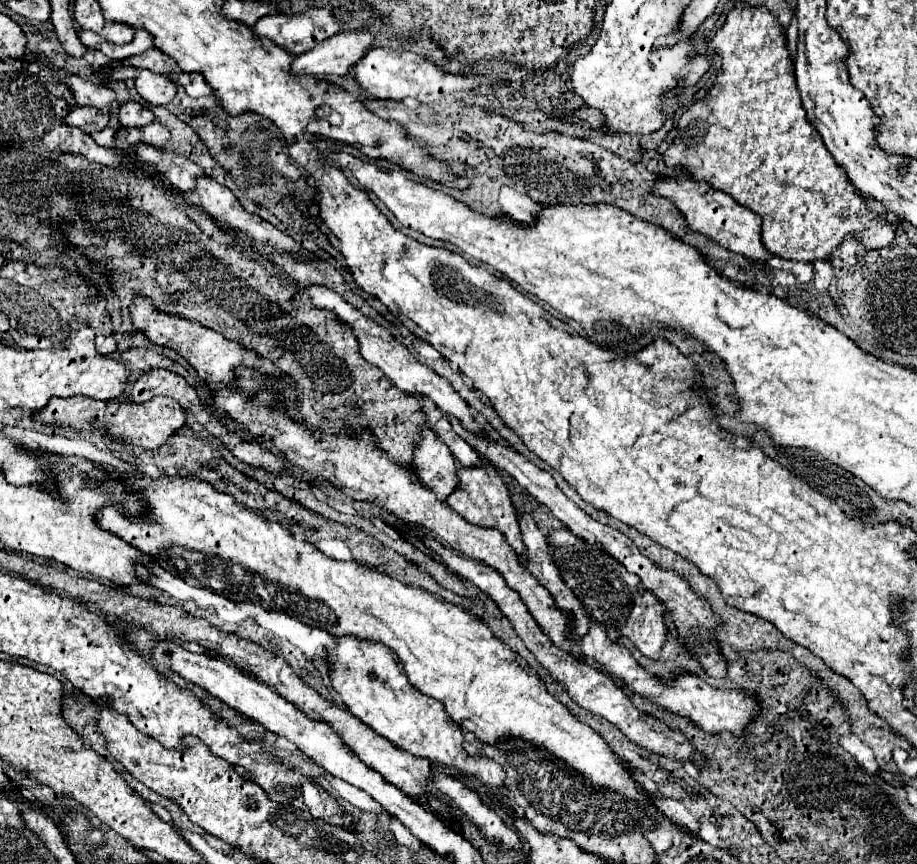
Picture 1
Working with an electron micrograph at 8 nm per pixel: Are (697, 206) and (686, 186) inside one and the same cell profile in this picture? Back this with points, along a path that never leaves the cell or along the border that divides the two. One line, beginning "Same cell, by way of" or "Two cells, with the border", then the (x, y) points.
Same cell, by way of (694, 194)

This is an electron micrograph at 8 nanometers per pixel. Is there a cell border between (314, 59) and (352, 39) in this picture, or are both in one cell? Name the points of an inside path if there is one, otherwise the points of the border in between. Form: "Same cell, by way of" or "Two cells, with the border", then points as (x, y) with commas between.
Same cell, by way of (333, 48)

